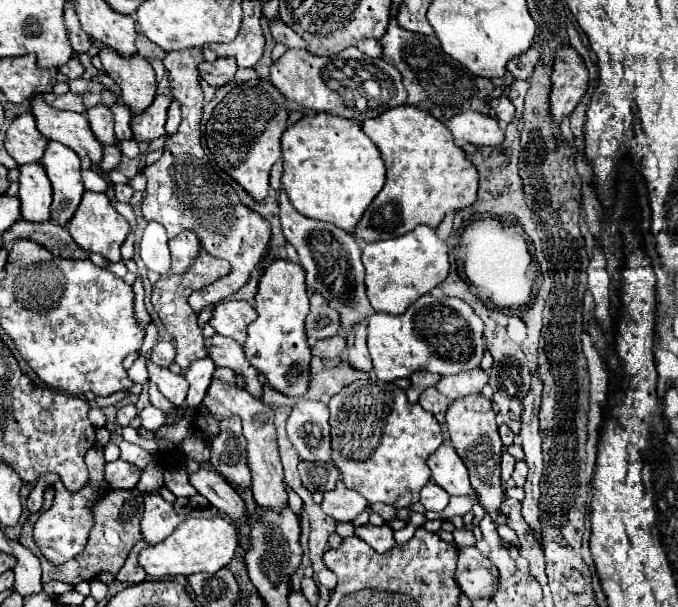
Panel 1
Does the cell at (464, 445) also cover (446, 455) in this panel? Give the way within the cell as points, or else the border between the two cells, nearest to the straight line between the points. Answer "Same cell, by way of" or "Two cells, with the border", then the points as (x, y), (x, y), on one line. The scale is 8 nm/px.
Two cells, with the border (451, 444), (469, 470), (474, 495)

